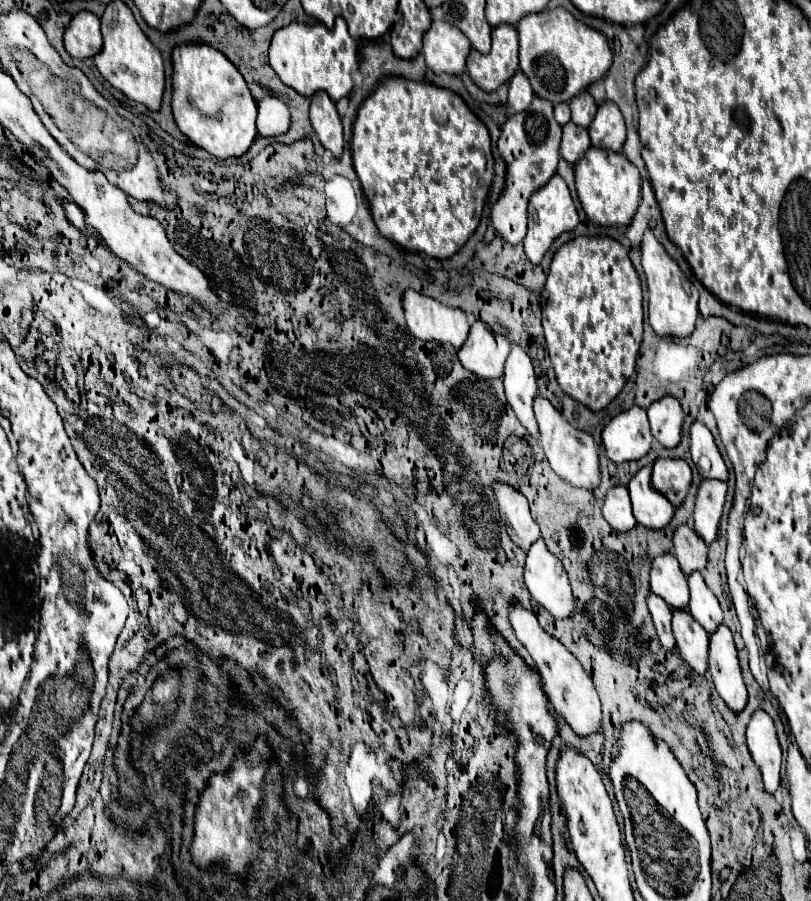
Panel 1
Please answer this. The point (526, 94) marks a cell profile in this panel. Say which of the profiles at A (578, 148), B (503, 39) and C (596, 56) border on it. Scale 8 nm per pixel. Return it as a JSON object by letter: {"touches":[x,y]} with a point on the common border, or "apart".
{"A":"apart","B":{"touches":[513,76]},"C":{"touches":[528,81]}}

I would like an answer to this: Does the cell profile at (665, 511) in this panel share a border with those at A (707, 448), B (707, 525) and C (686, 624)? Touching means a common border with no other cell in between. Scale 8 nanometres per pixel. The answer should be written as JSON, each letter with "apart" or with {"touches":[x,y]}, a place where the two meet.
{"A":"apart","B":"apart","C":"apart"}

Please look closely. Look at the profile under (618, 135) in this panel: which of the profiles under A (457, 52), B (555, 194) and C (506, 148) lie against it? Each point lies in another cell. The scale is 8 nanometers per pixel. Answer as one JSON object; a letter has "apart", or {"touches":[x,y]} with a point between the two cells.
{"A":"apart","B":"apart","C":"apart"}

